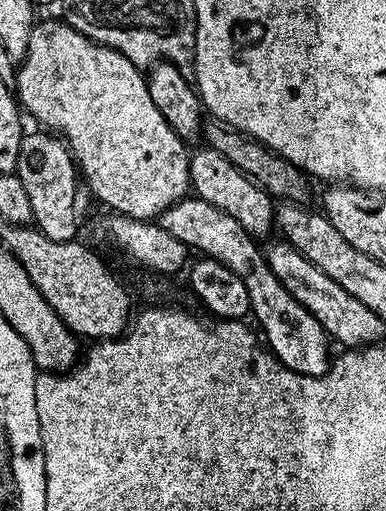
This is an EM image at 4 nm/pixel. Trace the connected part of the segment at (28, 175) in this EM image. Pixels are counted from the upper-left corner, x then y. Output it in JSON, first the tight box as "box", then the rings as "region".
{"box":[16,131,78,241],"region":[[[46,131],[27,132],[20,141],[16,174],[29,194],[33,222],[52,241],[74,241],[77,238],[76,179],[78,169],[61,138]]]}

